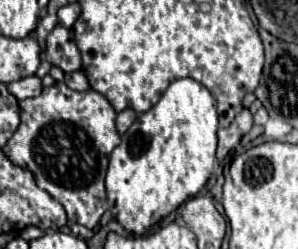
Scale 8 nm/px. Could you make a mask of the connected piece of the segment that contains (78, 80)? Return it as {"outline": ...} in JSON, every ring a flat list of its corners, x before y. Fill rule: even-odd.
{"outline":[[83,71,67,73,67,75,65,75,65,83,67,83,69,89,75,89,75,91,87,91,87,89,89,89,89,81,87,81,87,77,83,75]]}

